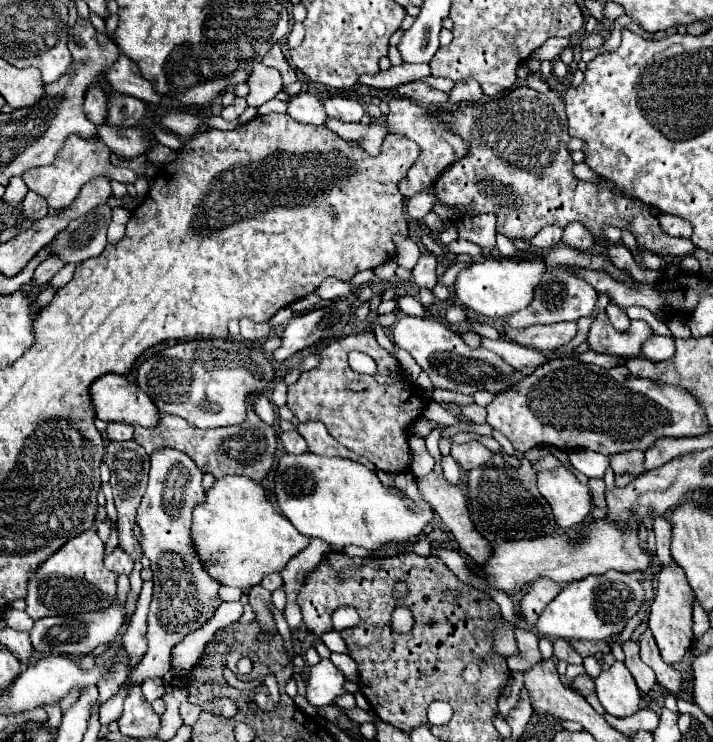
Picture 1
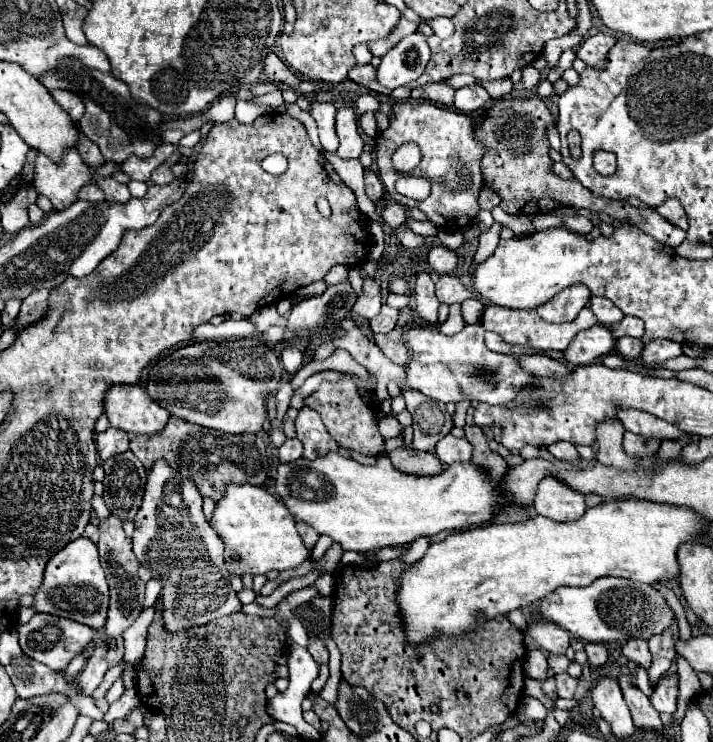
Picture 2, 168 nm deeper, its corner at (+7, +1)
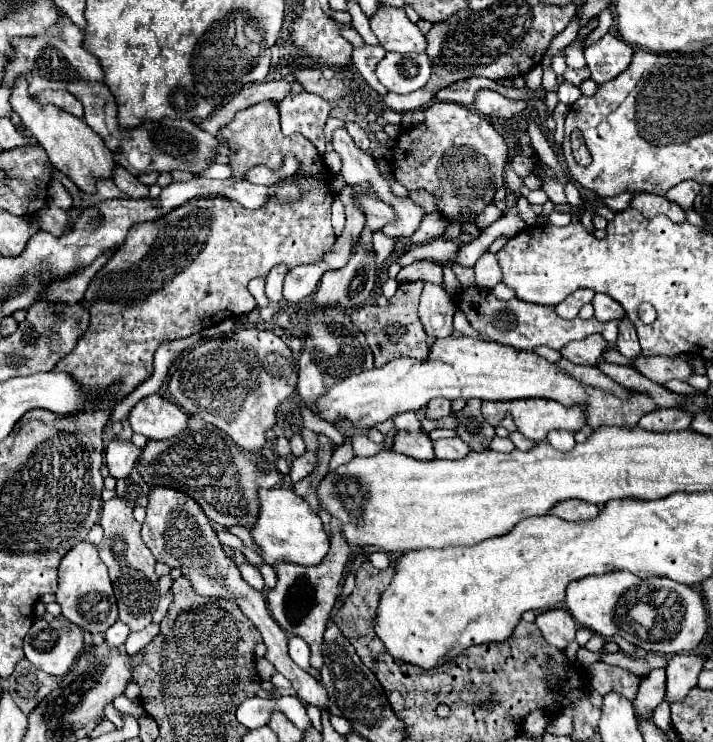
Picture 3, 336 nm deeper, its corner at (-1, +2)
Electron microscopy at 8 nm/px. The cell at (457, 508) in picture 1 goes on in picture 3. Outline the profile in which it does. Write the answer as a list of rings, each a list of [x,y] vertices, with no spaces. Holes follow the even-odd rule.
[[[398,430],[392,450],[398,454],[406,454],[410,458],[416,458],[416,460],[434,460],[436,458],[432,440],[422,430],[416,430],[416,432]]]

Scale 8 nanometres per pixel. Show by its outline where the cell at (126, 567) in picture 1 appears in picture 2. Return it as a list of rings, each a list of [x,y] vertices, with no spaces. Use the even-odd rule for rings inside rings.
[[[110,515],[98,523],[98,531],[100,531],[100,541],[98,541],[100,563],[102,563],[102,569],[106,571],[106,579],[110,585],[110,609],[108,609],[108,621],[104,625],[104,631],[110,637],[118,637],[136,621],[136,617],[144,609],[146,583],[138,577],[140,563],[132,551],[132,541],[126,537],[122,529],[122,521]]]

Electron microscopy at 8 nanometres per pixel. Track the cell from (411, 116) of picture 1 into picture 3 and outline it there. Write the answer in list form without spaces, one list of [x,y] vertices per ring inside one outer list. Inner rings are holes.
[[[434,102],[424,110],[426,118],[418,126],[408,132],[402,132],[394,144],[392,154],[392,174],[394,178],[408,190],[424,188],[436,198],[436,206],[440,214],[444,214],[450,222],[458,222],[460,212],[476,212],[480,214],[492,200],[498,188],[502,188],[502,168],[508,160],[508,146],[504,138],[494,130],[494,126],[482,118],[478,112],[470,112],[468,108],[452,102]]]

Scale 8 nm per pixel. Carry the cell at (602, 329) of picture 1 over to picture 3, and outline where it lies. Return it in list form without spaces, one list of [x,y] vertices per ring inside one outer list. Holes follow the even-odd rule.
[[[592,334],[584,340],[570,342],[568,346],[564,346],[564,350],[560,350],[560,354],[574,364],[596,366],[606,348],[608,348],[608,342],[600,334]]]

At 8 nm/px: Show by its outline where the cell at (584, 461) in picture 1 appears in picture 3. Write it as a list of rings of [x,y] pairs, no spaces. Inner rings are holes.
[[[552,430],[552,434],[548,434],[548,442],[560,452],[568,452],[568,450],[572,450],[576,446],[574,434],[564,432],[564,430]]]

